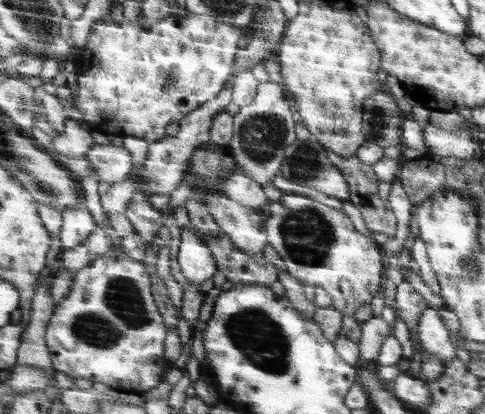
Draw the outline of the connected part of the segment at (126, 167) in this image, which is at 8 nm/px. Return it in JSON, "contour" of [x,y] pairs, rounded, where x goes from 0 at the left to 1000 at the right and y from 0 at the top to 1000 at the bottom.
{"contour":[[[198,348],[173,379],[188,394],[202,440],[245,442],[266,428],[274,389],[254,355]]]}

